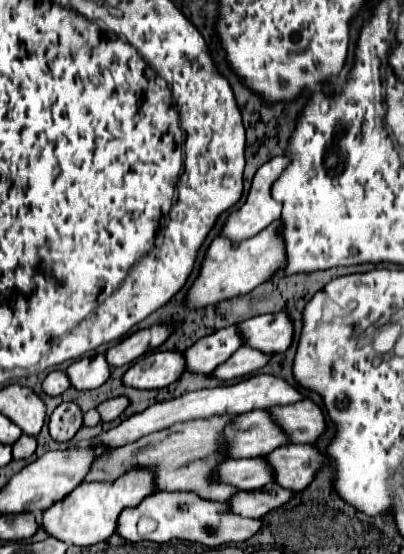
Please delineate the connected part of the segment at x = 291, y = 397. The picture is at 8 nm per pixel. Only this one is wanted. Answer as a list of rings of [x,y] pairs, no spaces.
[[[256,374],[250,378],[244,378],[236,384],[228,384],[228,386],[216,386],[210,390],[196,390],[196,392],[188,392],[180,398],[174,398],[170,402],[160,402],[150,406],[148,410],[130,416],[128,420],[124,420],[122,424],[118,424],[116,428],[100,434],[94,442],[104,442],[110,444],[114,448],[120,448],[128,442],[134,442],[136,438],[150,434],[152,430],[162,430],[164,426],[172,426],[172,422],[186,422],[188,418],[210,418],[212,414],[244,414],[256,408],[272,408],[272,406],[284,406],[284,404],[294,404],[304,400],[304,396],[296,390],[296,386],[284,378],[278,376],[270,376],[270,374]]]

